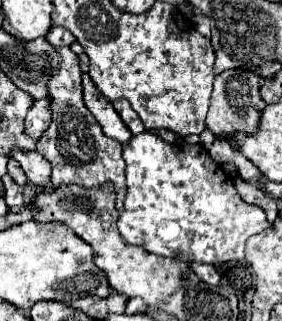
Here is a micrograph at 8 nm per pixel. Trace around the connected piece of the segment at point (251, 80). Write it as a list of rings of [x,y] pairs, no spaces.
[[[228,69],[214,79],[214,91],[212,91],[212,103],[206,117],[208,129],[212,129],[214,135],[232,137],[238,131],[250,131],[258,127],[258,111],[262,111],[266,103],[260,97],[260,77],[252,71],[244,69]]]

